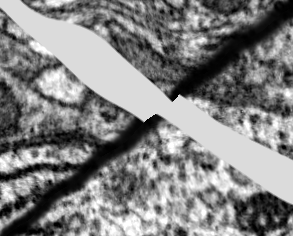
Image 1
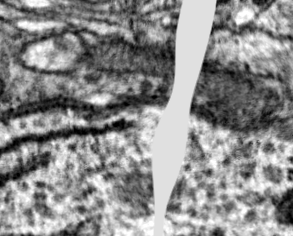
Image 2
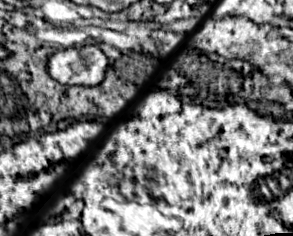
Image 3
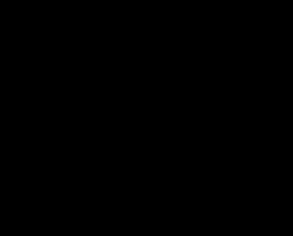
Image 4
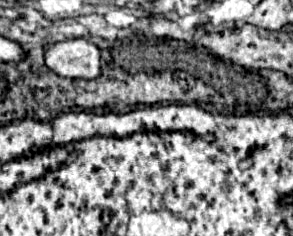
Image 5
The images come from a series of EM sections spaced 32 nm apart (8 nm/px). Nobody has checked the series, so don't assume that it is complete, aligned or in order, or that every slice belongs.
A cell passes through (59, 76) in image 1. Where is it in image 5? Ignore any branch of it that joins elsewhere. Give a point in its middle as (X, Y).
(75, 59)

